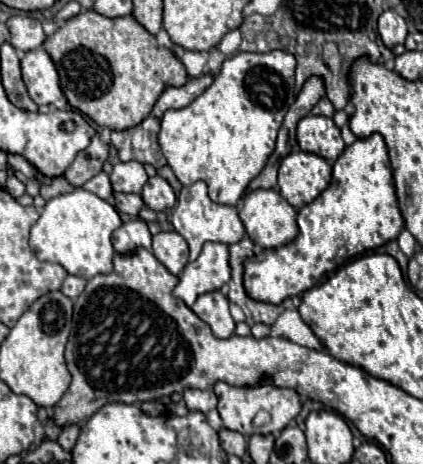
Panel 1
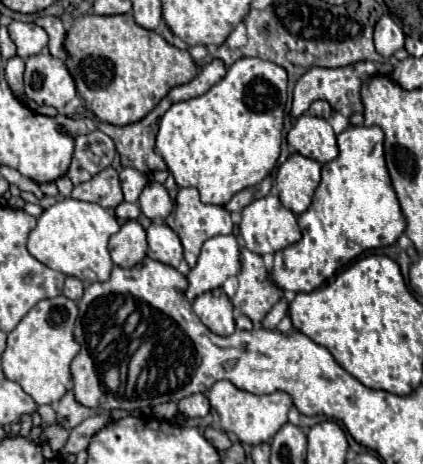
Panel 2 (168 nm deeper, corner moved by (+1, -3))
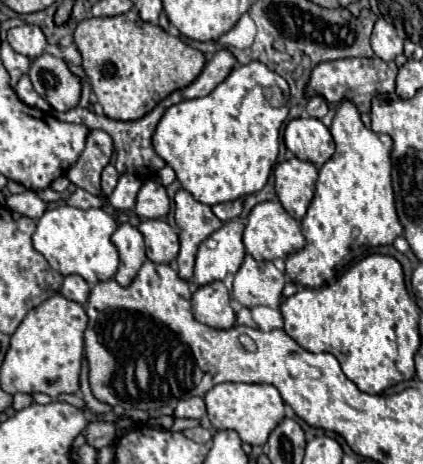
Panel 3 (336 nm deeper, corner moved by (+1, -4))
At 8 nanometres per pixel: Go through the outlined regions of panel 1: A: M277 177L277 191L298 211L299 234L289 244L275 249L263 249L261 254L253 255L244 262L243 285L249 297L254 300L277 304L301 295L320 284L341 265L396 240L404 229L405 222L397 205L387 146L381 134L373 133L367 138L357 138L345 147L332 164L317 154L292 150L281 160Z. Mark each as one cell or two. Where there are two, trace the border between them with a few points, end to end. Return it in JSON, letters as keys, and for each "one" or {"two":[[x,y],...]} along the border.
{"A":{"two":[[331,164],[330,181],[325,189],[298,211]]}}

